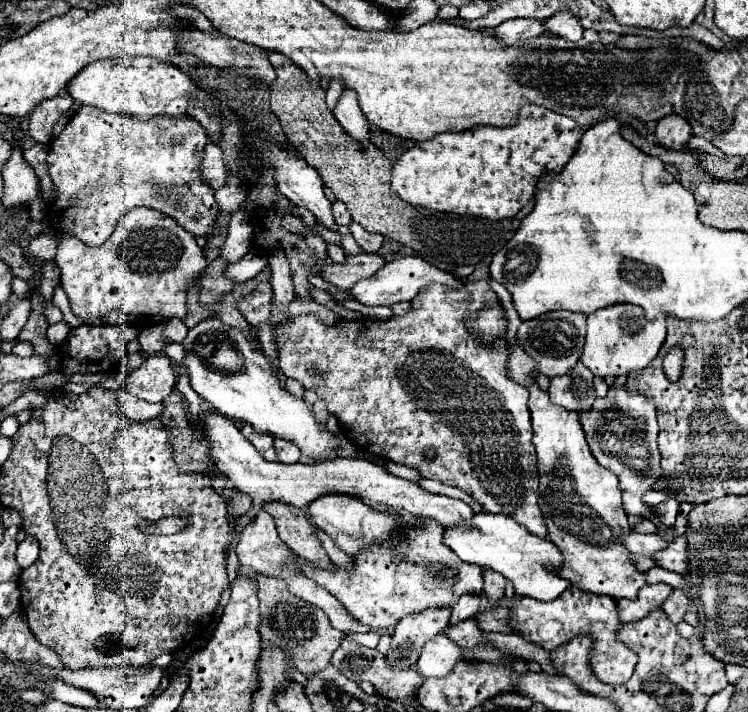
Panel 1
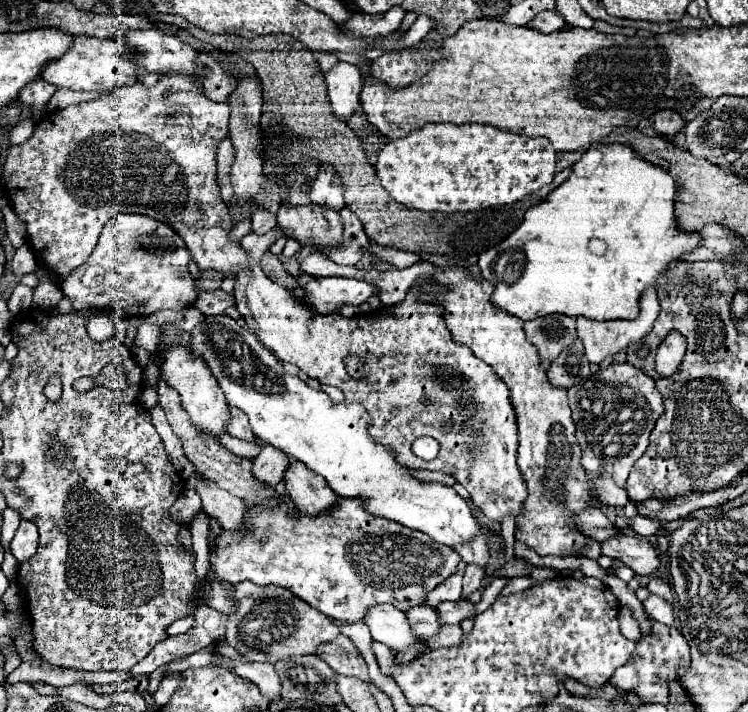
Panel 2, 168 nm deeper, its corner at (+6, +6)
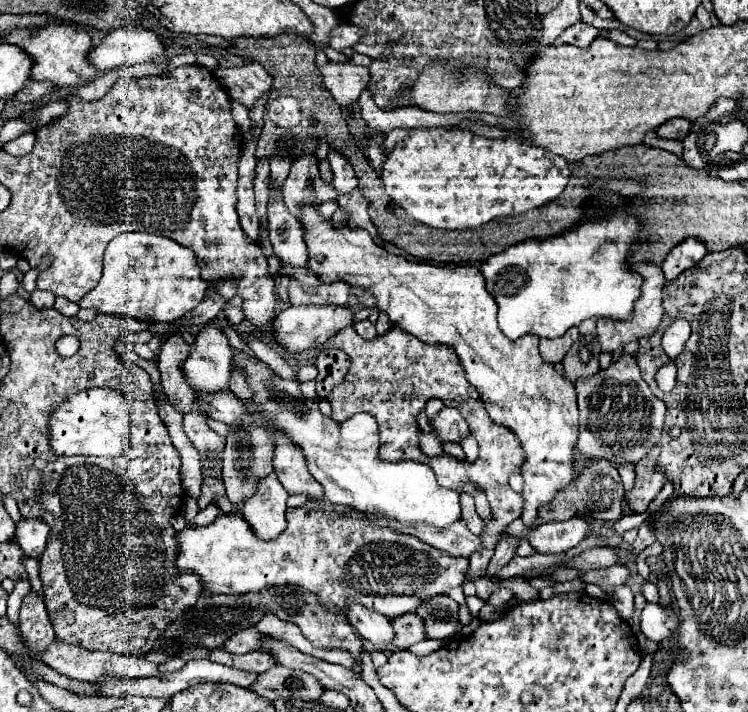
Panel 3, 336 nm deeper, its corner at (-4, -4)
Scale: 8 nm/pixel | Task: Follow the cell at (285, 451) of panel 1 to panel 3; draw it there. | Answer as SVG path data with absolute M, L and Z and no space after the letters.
M272 472L268 478L264 478L264 482L260 482L260 490L256 490L256 494L244 502L240 512L256 536L270 540L286 528L286 500L288 492L280 486L280 480Z

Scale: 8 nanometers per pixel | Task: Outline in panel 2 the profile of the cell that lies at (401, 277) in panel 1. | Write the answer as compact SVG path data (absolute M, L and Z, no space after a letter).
M316 278L302 288L304 296L296 296L298 302L320 314L338 312L346 304L360 306L376 294L372 284L356 278Z

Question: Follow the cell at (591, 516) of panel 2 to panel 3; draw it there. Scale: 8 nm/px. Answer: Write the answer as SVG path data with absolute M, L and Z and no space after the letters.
M574 516L564 522L546 522L532 530L526 530L524 522L518 518L508 528L508 534L528 538L532 548L542 554L556 554L574 548L592 532L592 522L584 516Z

